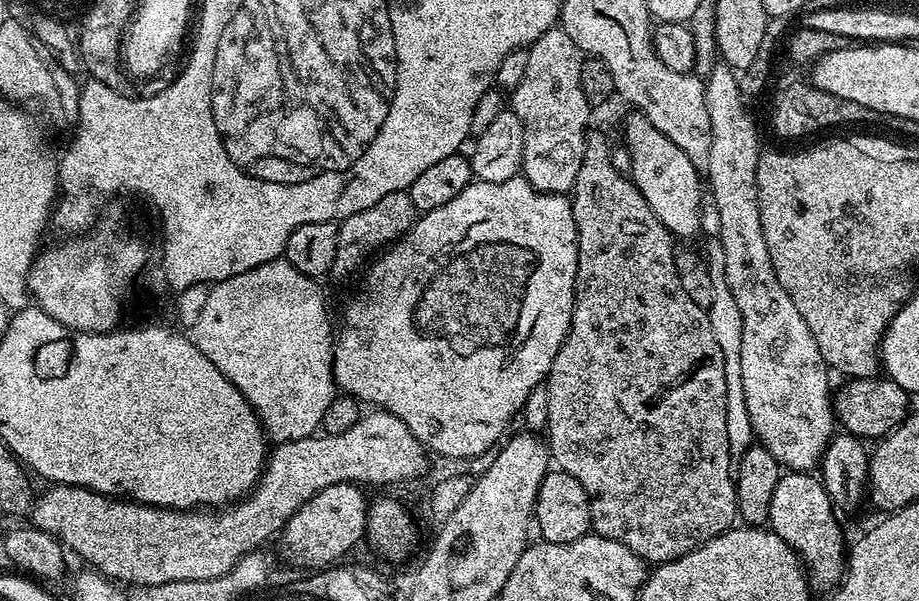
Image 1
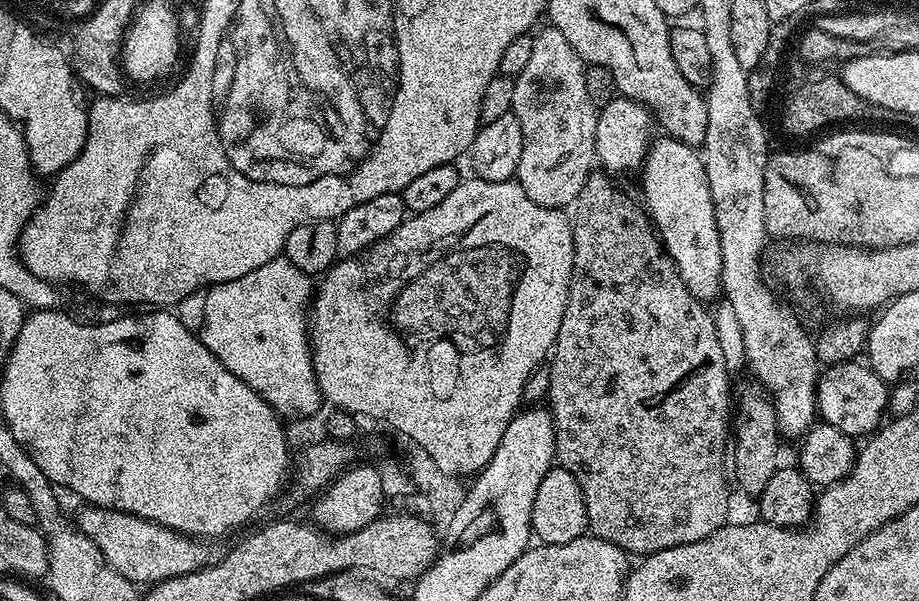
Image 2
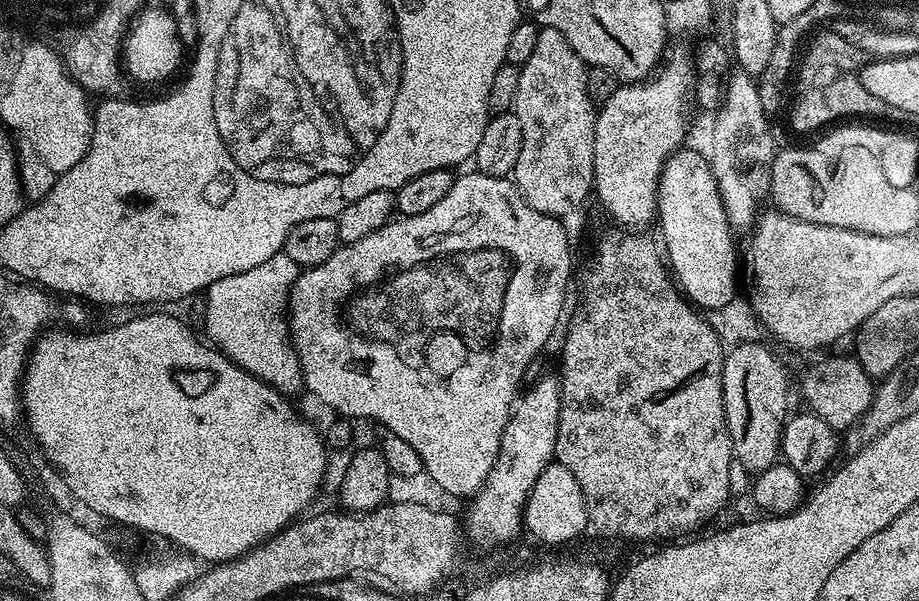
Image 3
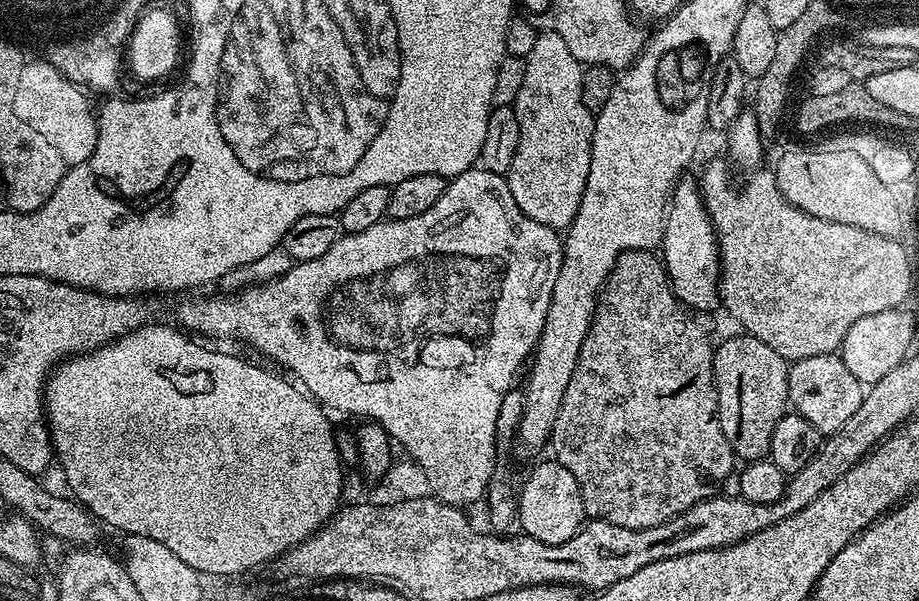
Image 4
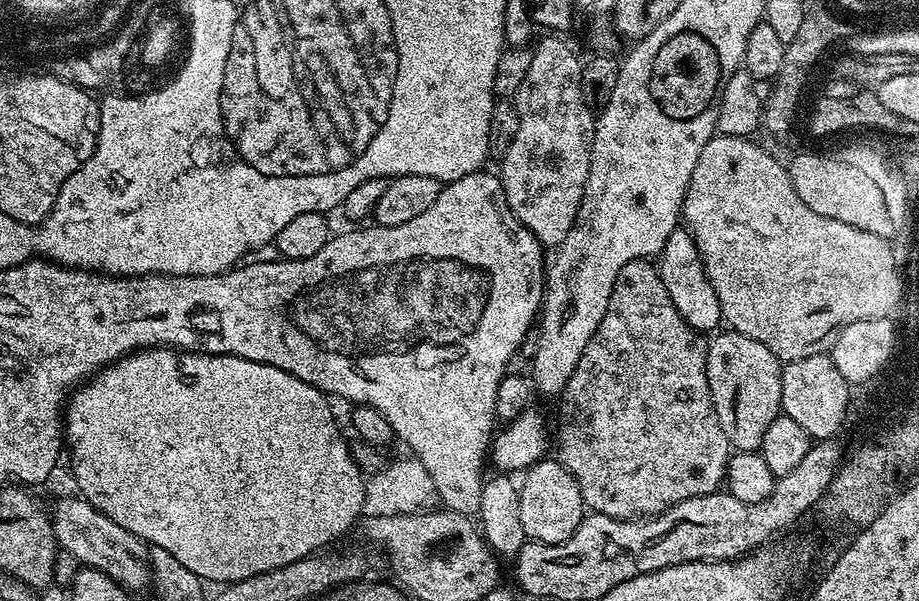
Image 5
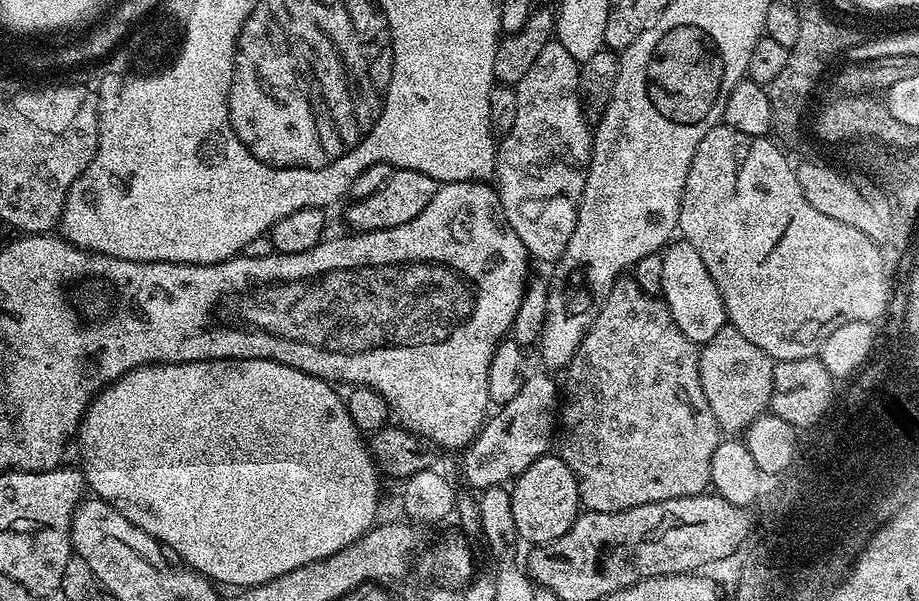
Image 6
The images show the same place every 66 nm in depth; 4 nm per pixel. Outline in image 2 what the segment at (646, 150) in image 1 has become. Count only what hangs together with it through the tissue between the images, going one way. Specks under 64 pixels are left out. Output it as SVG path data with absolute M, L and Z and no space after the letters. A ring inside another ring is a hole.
M667 134L661 137L661 140L660 137L653 139L644 157L643 203L686 290L690 290L696 300L709 302L722 292L722 242L718 238L714 198L710 198L704 157L691 144L673 140Z

